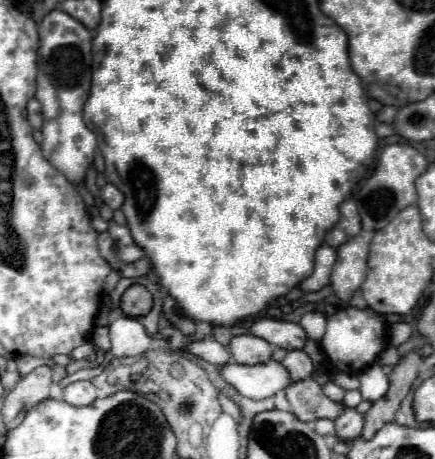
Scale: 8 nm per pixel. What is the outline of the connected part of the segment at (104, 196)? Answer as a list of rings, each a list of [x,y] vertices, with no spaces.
[[[105,184],[105,186],[99,190],[99,196],[101,196],[101,200],[103,200],[107,206],[111,206],[113,210],[121,208],[121,204],[123,204],[123,194],[121,194],[113,184]]]

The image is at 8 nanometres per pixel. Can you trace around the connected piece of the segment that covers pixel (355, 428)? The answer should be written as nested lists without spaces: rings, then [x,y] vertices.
[[[345,408],[341,416],[335,420],[335,438],[339,442],[359,438],[361,430],[363,430],[363,416],[355,408]]]

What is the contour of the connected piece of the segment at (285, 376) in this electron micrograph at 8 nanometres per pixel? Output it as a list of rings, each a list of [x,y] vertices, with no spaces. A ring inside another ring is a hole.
[[[269,360],[267,364],[243,366],[243,364],[227,364],[221,366],[221,376],[225,382],[235,386],[243,396],[263,400],[275,396],[279,390],[285,390],[291,384],[291,376],[281,362]]]

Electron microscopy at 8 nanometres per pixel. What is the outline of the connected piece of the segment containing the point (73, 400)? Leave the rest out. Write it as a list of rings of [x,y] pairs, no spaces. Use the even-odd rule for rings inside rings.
[[[87,380],[81,382],[73,382],[63,390],[63,400],[69,402],[71,406],[87,406],[97,398],[95,386]]]

